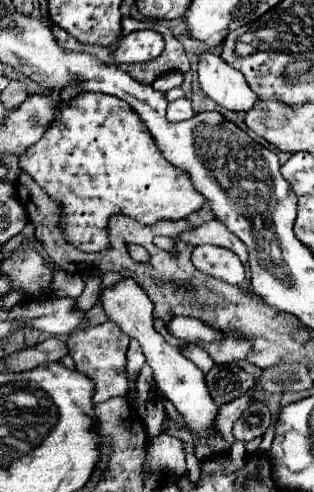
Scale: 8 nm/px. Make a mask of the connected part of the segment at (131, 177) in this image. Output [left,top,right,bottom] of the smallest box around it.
[20,92,208,252]

